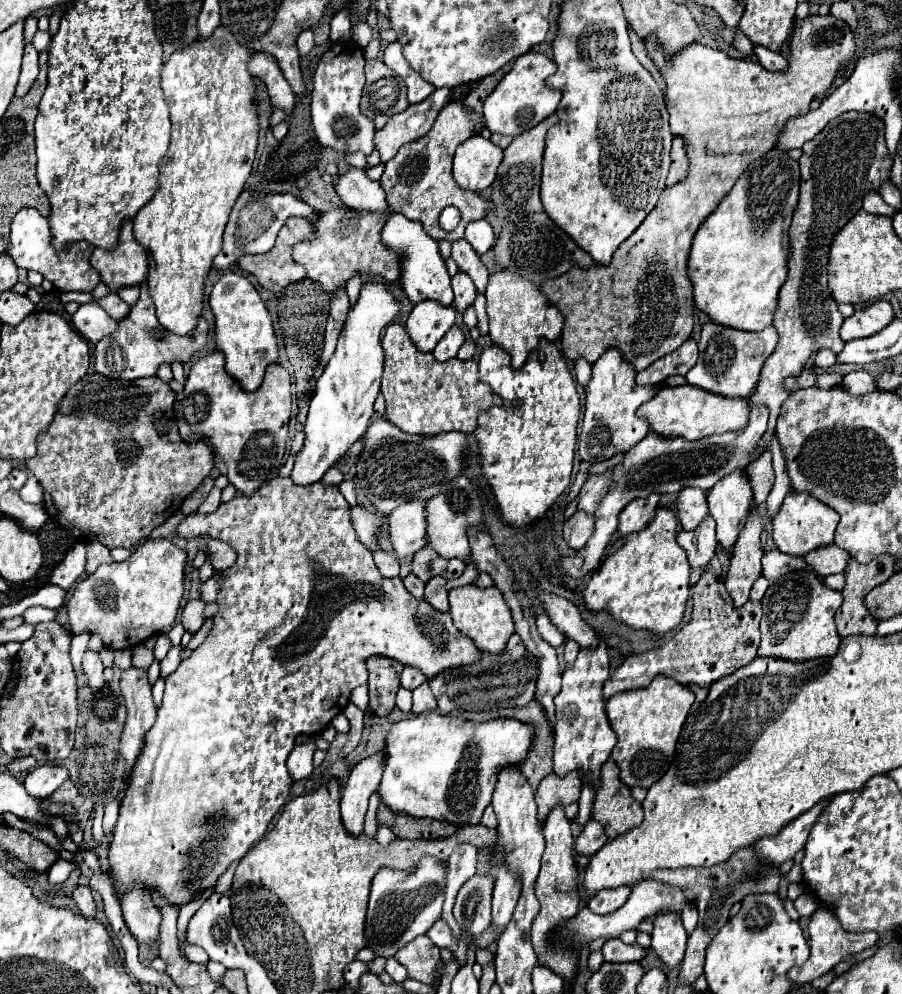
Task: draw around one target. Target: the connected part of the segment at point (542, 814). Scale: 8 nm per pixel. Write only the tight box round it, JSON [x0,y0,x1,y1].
[536,772,582,822]

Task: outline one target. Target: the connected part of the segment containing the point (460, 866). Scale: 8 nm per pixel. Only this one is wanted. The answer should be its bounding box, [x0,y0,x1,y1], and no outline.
[442,844,476,936]

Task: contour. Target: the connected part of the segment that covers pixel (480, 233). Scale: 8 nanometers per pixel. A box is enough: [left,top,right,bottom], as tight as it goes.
[466,220,496,256]

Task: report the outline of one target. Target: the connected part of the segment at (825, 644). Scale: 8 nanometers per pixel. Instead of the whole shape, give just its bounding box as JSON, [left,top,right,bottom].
[760,572,842,662]

